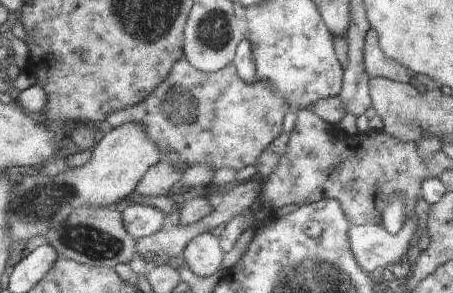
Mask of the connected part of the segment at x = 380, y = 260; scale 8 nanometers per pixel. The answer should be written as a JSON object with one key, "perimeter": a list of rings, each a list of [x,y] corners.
{"perimeter":[[[410,213],[396,235],[388,233],[383,225],[352,226],[351,249],[359,265],[372,273],[378,267],[390,267],[406,256],[410,241],[417,232],[417,220],[416,213]]]}

